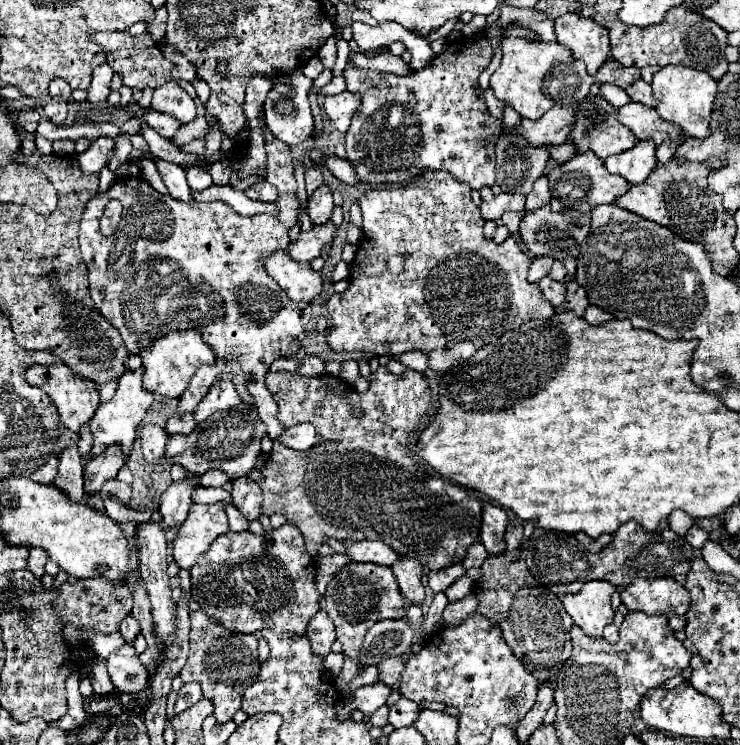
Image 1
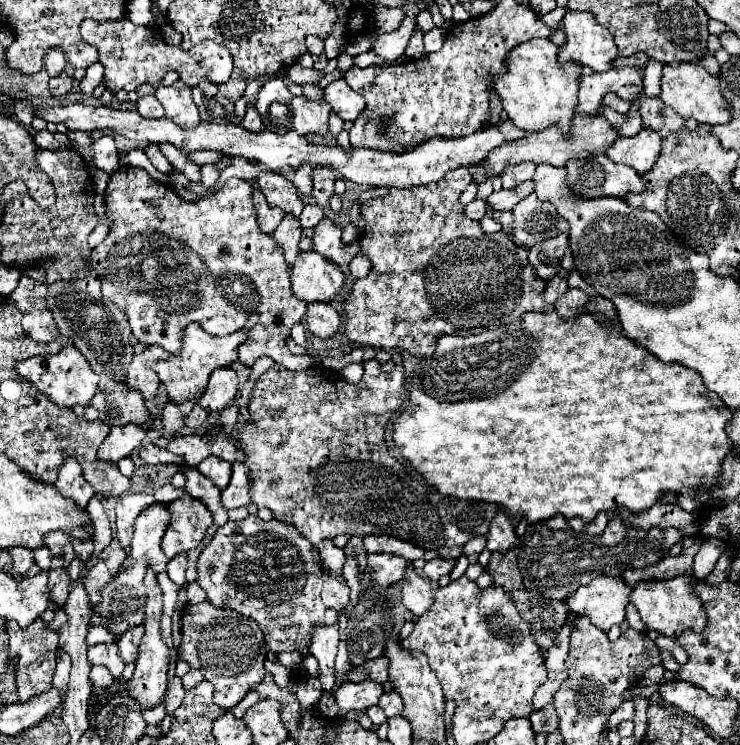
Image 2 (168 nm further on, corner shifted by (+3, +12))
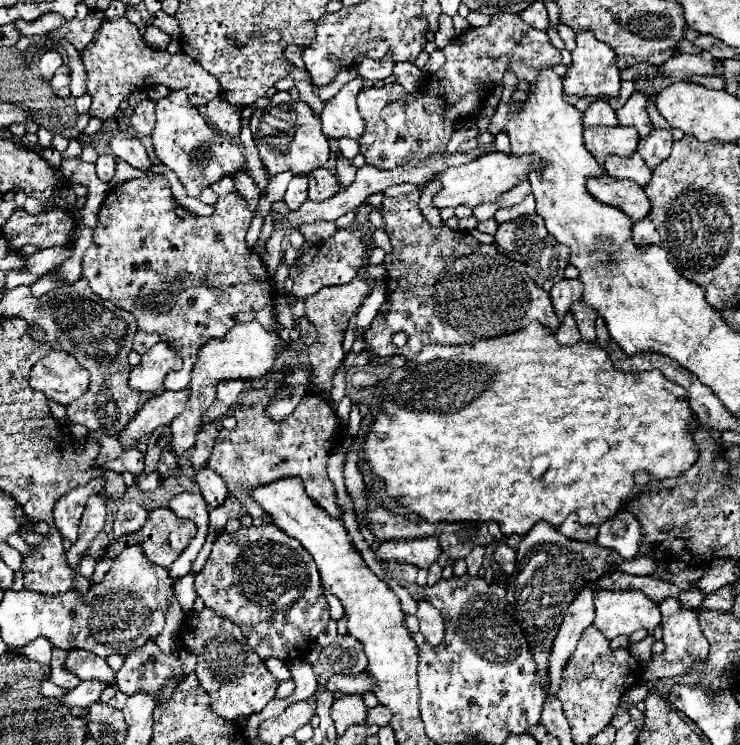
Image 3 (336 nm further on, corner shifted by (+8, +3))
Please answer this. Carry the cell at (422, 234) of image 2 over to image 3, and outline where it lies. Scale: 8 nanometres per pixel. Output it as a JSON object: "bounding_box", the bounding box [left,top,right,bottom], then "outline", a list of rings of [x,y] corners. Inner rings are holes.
{"bounding_box":[362,191,560,361],"outline":[[[412,191],[410,195],[404,197],[384,199],[384,211],[382,211],[384,231],[390,235],[392,241],[392,253],[388,253],[384,259],[386,301],[390,309],[386,315],[378,313],[372,325],[366,331],[362,331],[368,353],[372,353],[374,357],[402,355],[408,361],[412,361],[412,357],[416,357],[416,353],[420,353],[424,345],[430,343],[460,345],[474,339],[514,333],[526,327],[530,321],[538,321],[550,327],[552,331],[558,329],[560,319],[554,313],[550,295],[528,277],[524,263],[512,261],[506,253],[500,253],[496,245],[478,243],[466,231],[454,231],[446,225],[432,227],[422,215],[422,209],[418,207],[418,199],[420,199],[420,191]],[[398,331],[404,331],[408,337],[404,347],[396,347],[392,343],[392,337]]]}

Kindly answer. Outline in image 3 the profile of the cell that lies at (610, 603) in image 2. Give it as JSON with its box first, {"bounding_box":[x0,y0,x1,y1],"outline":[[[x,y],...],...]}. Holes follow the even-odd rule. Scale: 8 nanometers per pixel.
{"bounding_box":[594,589,660,639],"outline":[[[594,589],[594,603],[594,627],[604,633],[606,639],[630,635],[638,629],[652,631],[660,623],[658,603],[650,601],[640,591]]]}

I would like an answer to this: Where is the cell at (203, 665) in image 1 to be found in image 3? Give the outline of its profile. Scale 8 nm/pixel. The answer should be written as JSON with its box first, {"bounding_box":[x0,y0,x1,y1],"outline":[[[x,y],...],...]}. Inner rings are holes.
{"bounding_box":[180,609,278,721],"outline":[[[202,609],[200,613],[192,611],[188,617],[190,619],[186,621],[192,623],[182,623],[180,641],[198,657],[196,677],[212,699],[212,711],[232,721],[262,711],[274,697],[278,681],[270,675],[264,661],[248,647],[242,629],[236,623],[214,615],[210,609]]]}

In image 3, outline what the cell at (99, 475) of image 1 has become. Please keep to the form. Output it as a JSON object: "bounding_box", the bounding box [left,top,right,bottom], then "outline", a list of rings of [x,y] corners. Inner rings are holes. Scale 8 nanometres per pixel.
{"bounding_box":[118,391,188,447],"outline":[[[162,391],[160,395],[148,399],[136,417],[126,425],[126,429],[118,435],[122,447],[136,447],[136,443],[152,433],[160,425],[170,425],[176,415],[184,411],[188,401],[188,391]]]}

